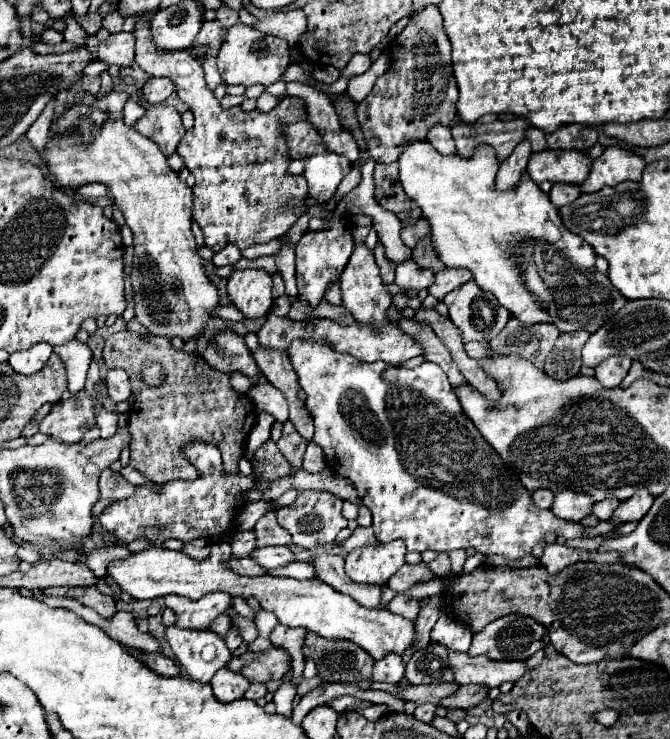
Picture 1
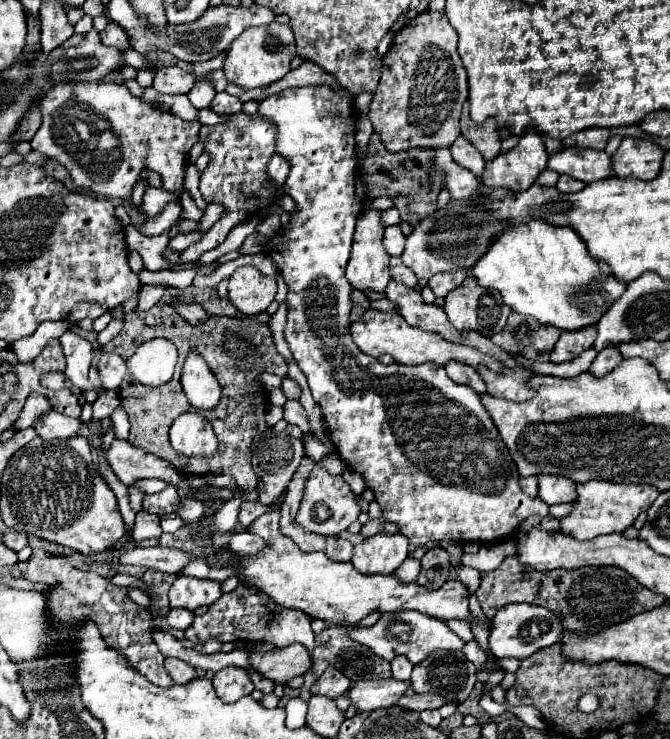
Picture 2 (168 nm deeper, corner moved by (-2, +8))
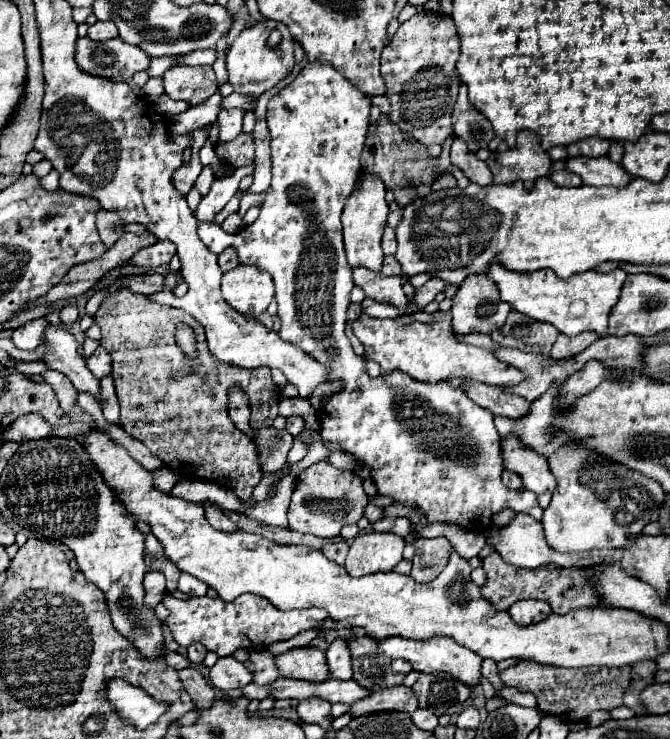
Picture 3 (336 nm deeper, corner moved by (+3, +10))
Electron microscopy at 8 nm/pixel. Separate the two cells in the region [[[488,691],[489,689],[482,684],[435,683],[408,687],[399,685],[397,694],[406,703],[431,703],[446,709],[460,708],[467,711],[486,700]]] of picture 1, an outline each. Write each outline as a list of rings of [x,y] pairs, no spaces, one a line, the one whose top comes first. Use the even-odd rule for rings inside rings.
[[[435,683],[429,685],[408,685],[403,687],[399,685],[398,697],[402,701],[415,702],[416,705],[431,703],[439,705],[440,700],[443,700],[447,696],[452,696],[452,693],[456,693],[459,688],[458,683]]]
[[[482,684],[459,685],[456,693],[452,693],[452,696],[440,700],[438,706],[446,709],[460,708],[467,711],[486,700],[488,691],[489,689]]]

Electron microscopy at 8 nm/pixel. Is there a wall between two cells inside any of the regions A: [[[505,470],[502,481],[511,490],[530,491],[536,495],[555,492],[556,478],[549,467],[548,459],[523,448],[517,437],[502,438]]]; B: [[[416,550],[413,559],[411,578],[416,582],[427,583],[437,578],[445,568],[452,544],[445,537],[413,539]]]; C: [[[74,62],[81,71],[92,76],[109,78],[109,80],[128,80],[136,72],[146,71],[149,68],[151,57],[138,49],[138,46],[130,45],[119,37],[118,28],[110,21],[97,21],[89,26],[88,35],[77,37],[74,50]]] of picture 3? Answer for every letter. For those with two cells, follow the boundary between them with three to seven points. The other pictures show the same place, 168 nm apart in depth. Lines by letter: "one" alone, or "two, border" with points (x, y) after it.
A: two, border (506, 469), (514, 471), (520, 477), (524, 489)
B: one
C: two, border (87, 35), (96, 41), (118, 37)

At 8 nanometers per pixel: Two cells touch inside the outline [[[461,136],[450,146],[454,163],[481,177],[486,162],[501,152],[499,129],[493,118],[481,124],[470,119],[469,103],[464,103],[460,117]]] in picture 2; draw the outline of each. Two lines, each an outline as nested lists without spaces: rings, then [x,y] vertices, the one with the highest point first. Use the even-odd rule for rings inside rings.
[[[464,103],[460,117],[461,136],[472,143],[486,162],[493,160],[501,152],[499,129],[493,118],[481,124],[470,119],[469,103]]]
[[[458,136],[458,139],[450,146],[449,152],[451,152],[454,163],[466,168],[474,176],[481,177],[484,173],[486,161],[478,149],[464,136]]]

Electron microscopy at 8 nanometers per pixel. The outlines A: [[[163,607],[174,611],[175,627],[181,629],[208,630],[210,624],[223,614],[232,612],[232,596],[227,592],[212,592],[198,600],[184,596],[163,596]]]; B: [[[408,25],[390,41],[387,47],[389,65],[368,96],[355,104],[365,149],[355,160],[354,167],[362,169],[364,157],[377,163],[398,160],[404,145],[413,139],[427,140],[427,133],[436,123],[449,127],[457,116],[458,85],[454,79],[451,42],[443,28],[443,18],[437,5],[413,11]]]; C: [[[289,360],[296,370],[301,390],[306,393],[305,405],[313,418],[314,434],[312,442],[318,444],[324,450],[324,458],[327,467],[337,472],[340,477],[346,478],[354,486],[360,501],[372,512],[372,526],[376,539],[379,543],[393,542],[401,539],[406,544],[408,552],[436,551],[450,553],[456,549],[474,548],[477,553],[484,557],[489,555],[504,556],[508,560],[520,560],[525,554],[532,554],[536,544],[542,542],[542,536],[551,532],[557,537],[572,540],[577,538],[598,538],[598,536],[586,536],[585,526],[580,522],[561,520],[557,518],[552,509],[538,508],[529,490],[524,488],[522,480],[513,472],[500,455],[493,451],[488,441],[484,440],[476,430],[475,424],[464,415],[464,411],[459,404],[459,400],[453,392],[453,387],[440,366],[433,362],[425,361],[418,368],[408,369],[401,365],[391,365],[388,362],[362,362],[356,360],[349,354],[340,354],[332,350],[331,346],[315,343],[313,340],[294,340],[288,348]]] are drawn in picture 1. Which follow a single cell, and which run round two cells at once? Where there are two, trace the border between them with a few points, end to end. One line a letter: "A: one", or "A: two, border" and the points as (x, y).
A: one
B: one
C: one

